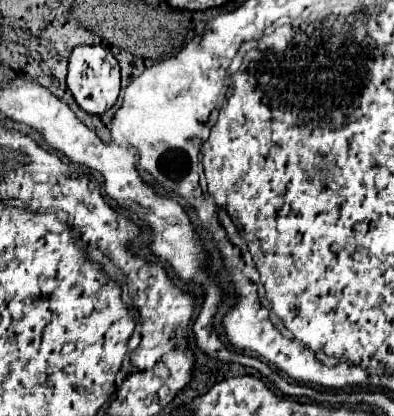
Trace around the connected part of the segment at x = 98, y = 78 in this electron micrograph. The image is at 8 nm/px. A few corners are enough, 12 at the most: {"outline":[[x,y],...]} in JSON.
{"outline":[[77,46],[69,90],[89,114],[119,96],[115,56],[103,46]]}

